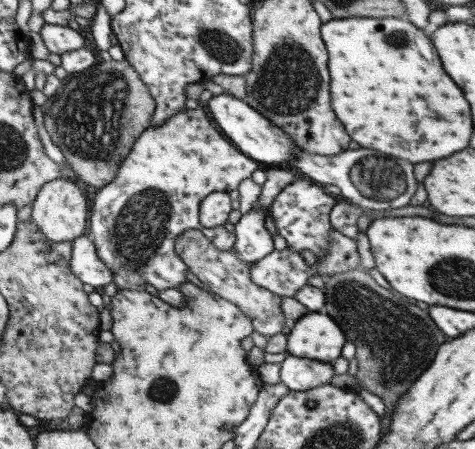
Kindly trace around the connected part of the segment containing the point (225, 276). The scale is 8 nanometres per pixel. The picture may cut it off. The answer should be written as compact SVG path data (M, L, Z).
M189 229L175 239L174 249L188 266L188 270L191 270L208 290L238 306L251 319L253 330L267 338L281 333L281 329L286 324L285 316L281 311L281 297L251 280L251 267L254 263L242 261L234 246L222 251L205 236L202 230Z

